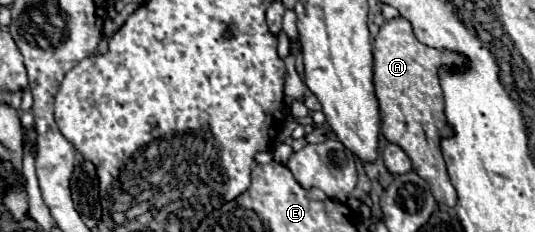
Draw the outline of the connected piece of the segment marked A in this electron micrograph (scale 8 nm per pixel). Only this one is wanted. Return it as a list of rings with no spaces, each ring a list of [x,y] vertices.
[[[404,18],[388,20],[376,40],[374,40],[374,88],[380,106],[382,118],[382,134],[388,142],[398,144],[408,158],[412,160],[412,170],[424,178],[432,190],[436,202],[446,206],[456,206],[456,190],[448,178],[440,142],[442,138],[452,136],[452,128],[448,126],[444,114],[444,96],[440,88],[438,70],[448,66],[452,70],[460,70],[468,66],[464,62],[464,54],[456,54],[452,50],[438,50],[422,44],[414,32],[412,24]]]

